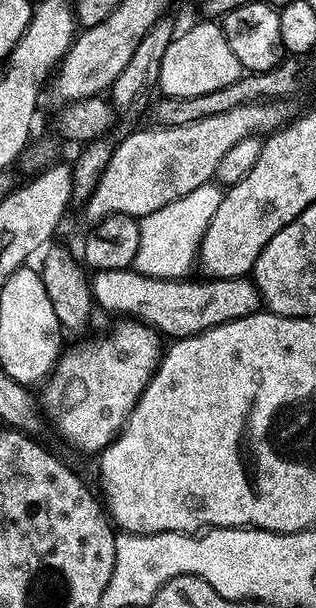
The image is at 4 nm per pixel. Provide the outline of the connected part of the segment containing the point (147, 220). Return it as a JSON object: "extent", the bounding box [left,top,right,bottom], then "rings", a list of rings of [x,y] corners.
{"extent":[134,183,224,280],"rings":[[[218,183],[203,184],[197,190],[169,202],[169,206],[161,206],[161,210],[153,210],[153,214],[142,217],[138,221],[140,246],[134,260],[134,267],[142,276],[158,276],[160,280],[186,277],[191,263],[196,263],[203,235],[213,214],[217,214],[217,206],[224,195],[224,189]]]}

